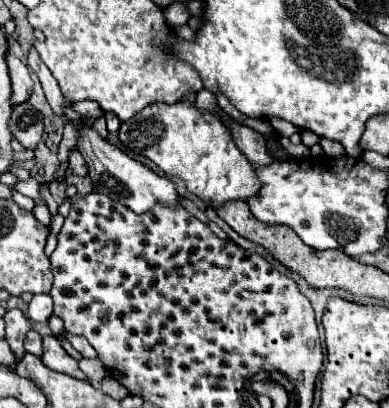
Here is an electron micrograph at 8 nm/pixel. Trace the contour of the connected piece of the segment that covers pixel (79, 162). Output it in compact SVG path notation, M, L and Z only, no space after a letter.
M74 149L70 151L70 157L68 157L68 167L74 175L86 175L88 173L88 167L86 167L86 161L84 157Z

